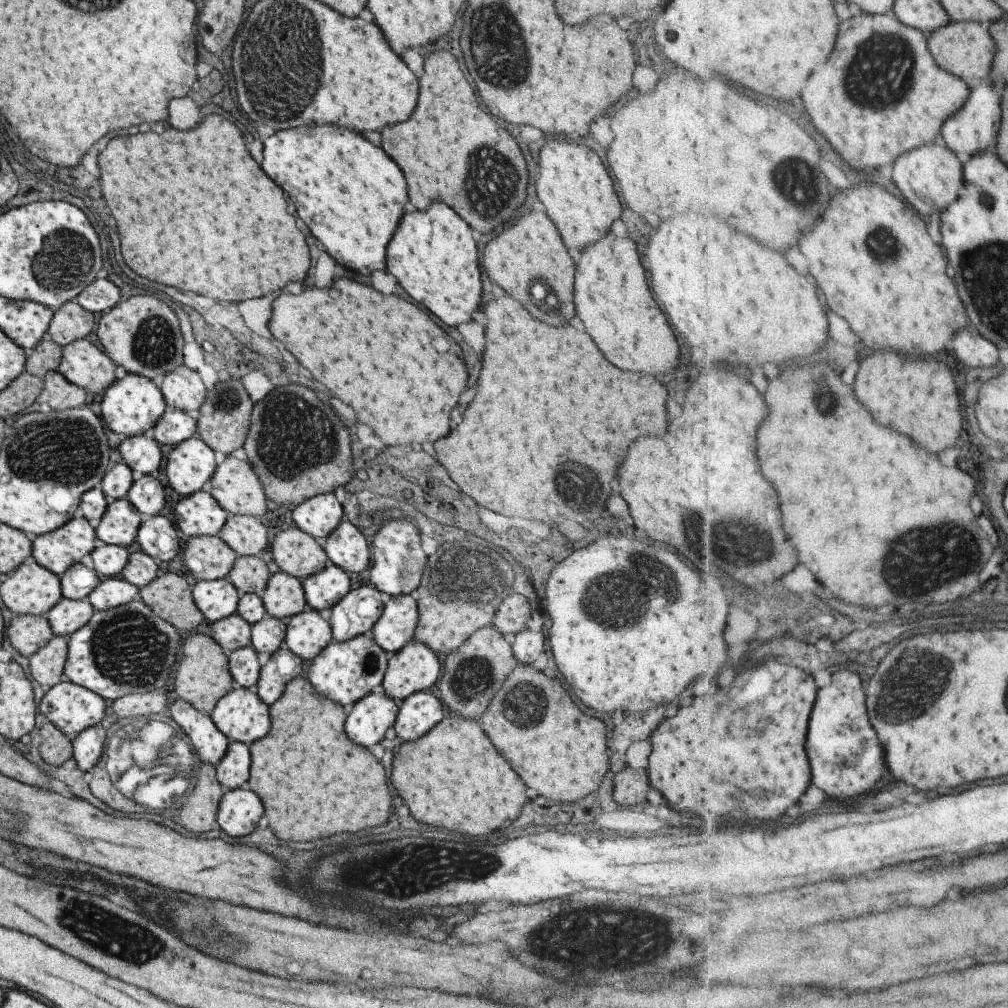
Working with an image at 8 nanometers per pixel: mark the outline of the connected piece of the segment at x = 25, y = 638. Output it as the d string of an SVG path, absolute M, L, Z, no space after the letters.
M15 615L7 628L12 646L24 656L32 656L53 637L45 615Z

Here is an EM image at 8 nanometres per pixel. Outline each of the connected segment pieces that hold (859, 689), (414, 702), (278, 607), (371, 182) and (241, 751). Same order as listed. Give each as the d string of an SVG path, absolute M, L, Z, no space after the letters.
M852 668L836 672L832 684L821 689L819 694L820 702L816 704L816 714L812 716L812 734L808 742L814 782L832 798L866 794L884 778L886 750L870 722L869 698L860 672Z
M428 691L410 695L399 703L394 730L402 740L418 740L444 718L443 703Z
M282 571L270 575L261 599L268 615L285 621L308 606L301 580Z
M314 126L288 132L276 131L264 142L262 170L290 196L298 208L298 216L310 232L326 246L328 254L340 264L364 276L386 270L386 248L404 216L408 202L408 186L402 170L380 148L364 136L340 126Z
M236 742L230 744L222 760L215 767L216 778L226 790L240 789L240 786L249 779L248 768L250 768L250 752L248 752L248 746L244 743Z

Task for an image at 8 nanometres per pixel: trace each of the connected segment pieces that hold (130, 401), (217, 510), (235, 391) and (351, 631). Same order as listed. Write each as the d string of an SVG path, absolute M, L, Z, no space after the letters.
M130 373L122 379L116 379L106 389L100 406L102 418L108 424L108 428L117 436L122 434L126 438L149 434L168 408L158 382Z
M208 489L183 497L174 512L178 528L188 538L216 537L230 515L212 498Z
M240 380L216 382L207 392L204 404L199 408L200 418L197 419L197 434L220 458L227 457L234 450L242 448L251 425L252 404L250 395L244 390Z
M372 585L351 590L330 612L330 626L334 642L343 643L356 635L370 634L390 600Z

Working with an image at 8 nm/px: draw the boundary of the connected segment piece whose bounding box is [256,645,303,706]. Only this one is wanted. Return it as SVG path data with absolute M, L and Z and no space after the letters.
M281 646L270 659L261 666L257 682L257 695L268 706L274 704L282 695L285 686L300 677L302 672L302 659L286 646Z

